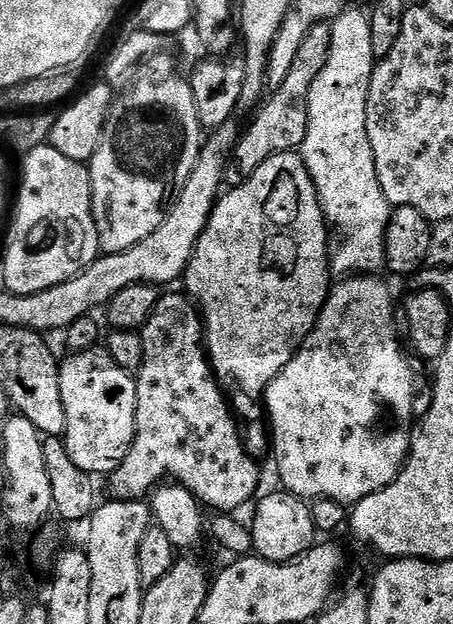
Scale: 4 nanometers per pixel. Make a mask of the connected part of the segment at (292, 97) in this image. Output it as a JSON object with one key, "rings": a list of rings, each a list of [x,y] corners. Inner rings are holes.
{"rings":[[[328,22],[315,23],[308,29],[298,48],[298,56],[294,56],[294,64],[290,64],[290,72],[286,72],[286,80],[267,95],[266,101],[255,111],[256,119],[249,124],[248,131],[239,135],[234,151],[234,170],[236,166],[240,176],[255,172],[266,160],[270,160],[270,156],[299,151],[306,136],[310,84],[318,80],[318,72],[322,72],[326,64],[331,35]]]}

